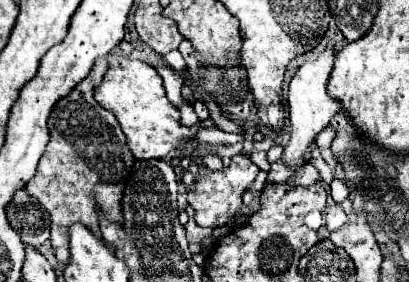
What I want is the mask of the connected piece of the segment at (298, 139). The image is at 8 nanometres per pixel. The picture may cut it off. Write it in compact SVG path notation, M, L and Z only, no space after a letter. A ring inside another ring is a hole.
M327 45L325 51L319 53L319 57L303 63L289 83L287 107L289 107L291 137L283 151L283 163L289 165L295 173L301 169L301 165L307 163L305 153L311 149L315 137L329 125L333 115L337 115L337 111L341 111L341 103L337 103L337 99L327 95L327 81L329 81L329 73L333 67L333 59L335 59L335 45Z

